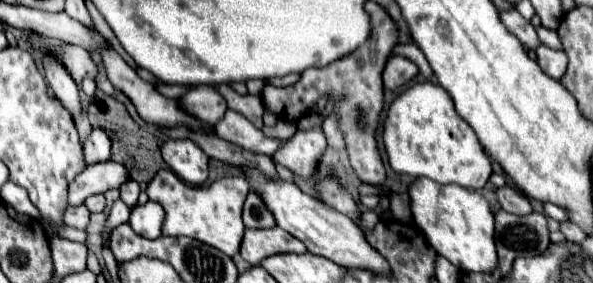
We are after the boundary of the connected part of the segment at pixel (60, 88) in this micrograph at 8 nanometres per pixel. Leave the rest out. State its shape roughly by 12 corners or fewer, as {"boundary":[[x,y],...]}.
{"boundary":[[43,57],[45,77],[67,113],[83,115],[79,89],[53,57]]}

